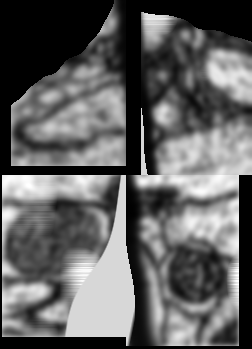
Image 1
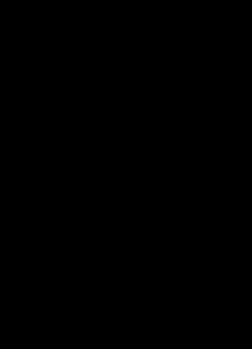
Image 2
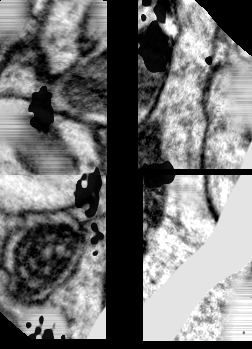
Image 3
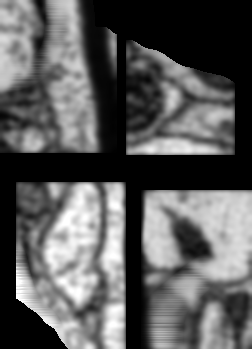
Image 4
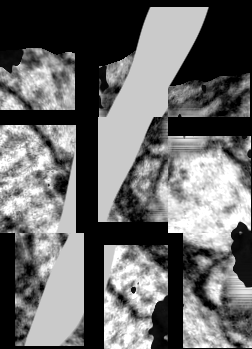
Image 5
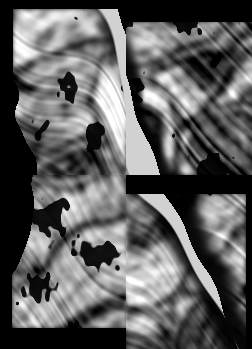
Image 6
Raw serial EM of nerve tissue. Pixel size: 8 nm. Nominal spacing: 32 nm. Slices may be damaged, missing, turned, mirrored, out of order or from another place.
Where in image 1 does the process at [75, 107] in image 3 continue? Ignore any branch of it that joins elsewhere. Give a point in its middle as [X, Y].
[68, 242]

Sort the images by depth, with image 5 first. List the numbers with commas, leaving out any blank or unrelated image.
5, 4, 1, 3, 6

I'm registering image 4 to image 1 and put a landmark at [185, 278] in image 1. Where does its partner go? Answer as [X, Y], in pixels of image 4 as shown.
[134, 111]

